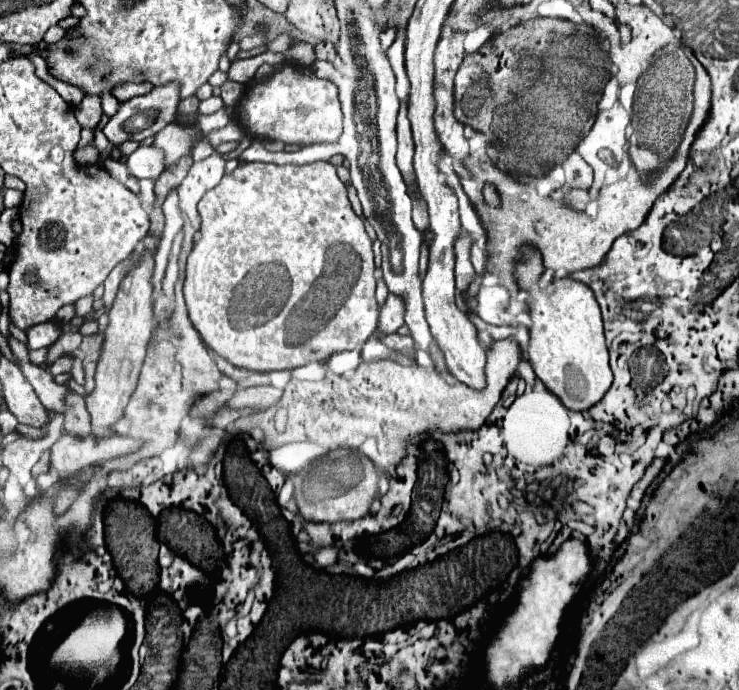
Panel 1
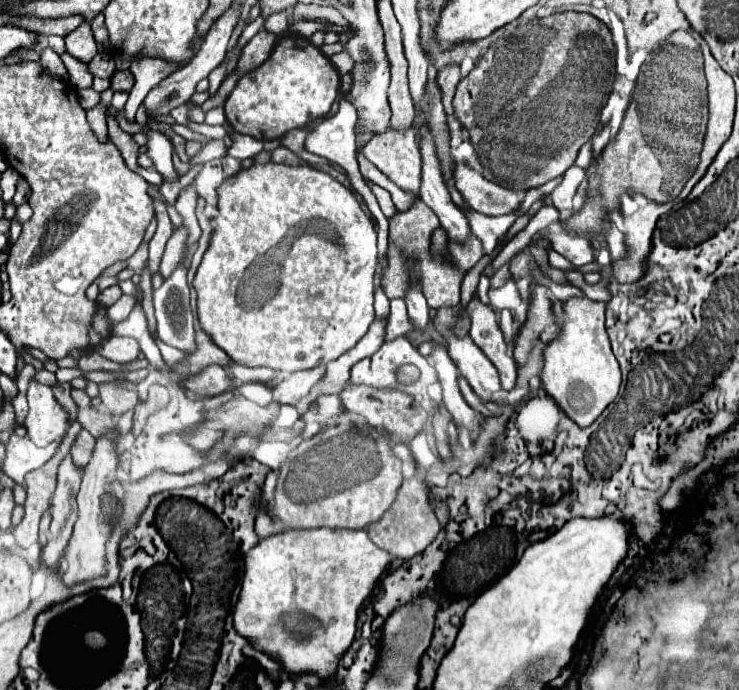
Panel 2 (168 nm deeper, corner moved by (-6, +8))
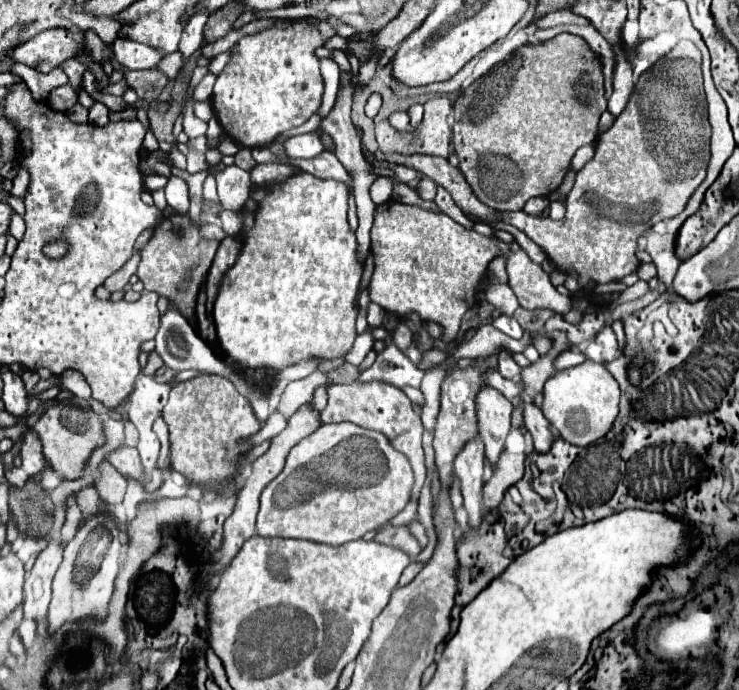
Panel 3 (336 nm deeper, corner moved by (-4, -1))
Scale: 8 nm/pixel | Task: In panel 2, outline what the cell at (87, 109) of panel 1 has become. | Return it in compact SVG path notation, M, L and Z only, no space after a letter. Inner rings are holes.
M126 70L126 72L116 72L112 76L112 90L130 90L134 84L134 76Z

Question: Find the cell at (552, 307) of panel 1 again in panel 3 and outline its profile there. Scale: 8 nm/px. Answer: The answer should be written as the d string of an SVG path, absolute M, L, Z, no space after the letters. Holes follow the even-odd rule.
M586 359L576 367L558 371L554 377L546 381L542 413L548 417L548 421L554 425L562 439L566 439L572 445L586 447L610 431L618 415L618 401L618 381L608 373L608 369L602 363Z

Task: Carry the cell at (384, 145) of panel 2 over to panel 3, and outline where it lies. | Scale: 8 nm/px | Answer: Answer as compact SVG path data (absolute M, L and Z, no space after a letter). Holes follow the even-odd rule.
M406 111L392 113L392 115L390 115L390 125L392 125L398 133L406 133L406 129L408 129L408 115L406 115Z

